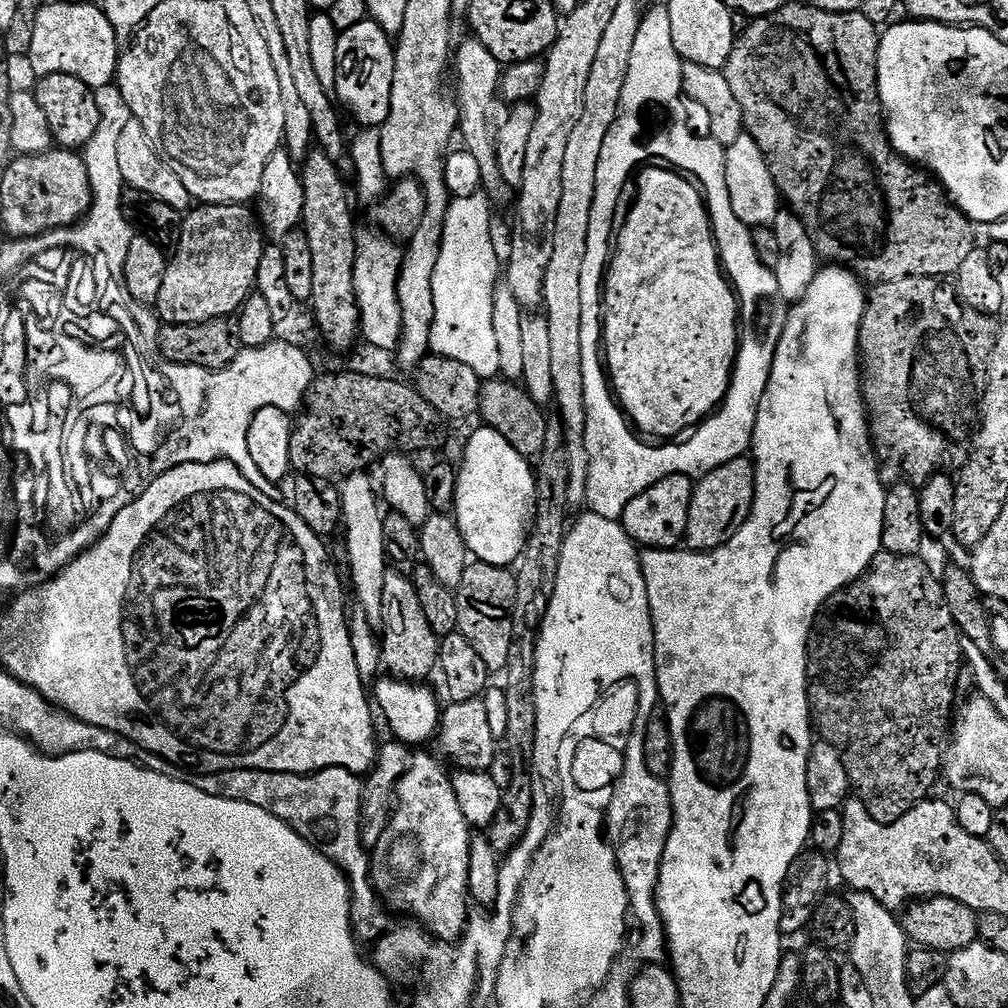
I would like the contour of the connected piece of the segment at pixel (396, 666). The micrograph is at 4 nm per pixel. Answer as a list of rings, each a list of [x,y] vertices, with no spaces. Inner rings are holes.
[[[389,570],[382,582],[382,618],[379,627],[384,628],[382,636],[382,664],[389,668],[397,680],[409,682],[427,681],[431,672],[435,673],[440,658],[441,637],[436,636],[422,610],[411,575],[400,570]]]

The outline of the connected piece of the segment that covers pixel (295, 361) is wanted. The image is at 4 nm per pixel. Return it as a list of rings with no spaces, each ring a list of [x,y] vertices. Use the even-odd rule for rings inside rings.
[[[278,339],[261,348],[244,348],[234,358],[234,362],[226,365],[222,370],[211,372],[207,368],[198,366],[182,366],[181,364],[165,363],[164,366],[172,382],[180,392],[180,400],[184,400],[184,416],[188,416],[186,426],[176,428],[176,444],[173,448],[167,448],[162,456],[165,469],[177,468],[180,464],[208,464],[211,460],[228,460],[239,472],[241,472],[255,489],[271,501],[283,503],[286,494],[275,481],[266,478],[258,466],[250,458],[250,446],[248,445],[248,431],[250,422],[258,410],[266,406],[274,406],[278,410],[289,414],[299,409],[301,400],[304,399],[306,390],[312,385],[314,371],[308,361],[307,351],[298,345],[287,345]]]

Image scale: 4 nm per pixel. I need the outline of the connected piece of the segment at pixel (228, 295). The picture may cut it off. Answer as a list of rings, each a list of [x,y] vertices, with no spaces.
[[[206,204],[196,206],[184,216],[184,225],[182,226],[182,238],[176,244],[171,253],[166,278],[162,278],[162,294],[158,294],[154,305],[155,311],[160,311],[161,321],[164,324],[197,324],[206,322],[210,318],[222,318],[223,316],[236,316],[240,307],[248,301],[249,296],[253,295],[256,288],[256,279],[258,278],[258,264],[262,259],[264,247],[266,245],[266,236],[258,223],[258,216],[255,211],[251,212],[251,207],[242,204]]]

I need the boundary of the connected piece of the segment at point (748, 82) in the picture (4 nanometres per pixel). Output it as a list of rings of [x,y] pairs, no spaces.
[[[790,2],[786,6],[782,6],[782,10],[778,10],[774,14],[770,14],[769,16],[758,16],[751,21],[746,32],[736,37],[736,45],[730,50],[730,58],[725,62],[722,71],[726,78],[726,82],[730,82],[730,90],[733,92],[734,98],[738,98],[738,106],[742,106],[745,133],[751,135],[758,144],[758,149],[762,150],[762,154],[766,158],[766,166],[774,178],[776,189],[780,192],[783,203],[787,205],[798,219],[800,219],[802,226],[806,226],[806,234],[810,234],[810,242],[814,242],[814,250],[821,261],[827,262],[832,266],[839,265],[839,267],[847,268],[849,272],[852,272],[861,282],[868,286],[894,282],[898,278],[910,278],[911,276],[935,276],[937,278],[955,277],[960,271],[962,262],[966,262],[966,258],[970,258],[970,254],[977,251],[977,229],[974,227],[972,221],[968,219],[968,215],[966,215],[965,212],[961,212],[960,209],[948,199],[944,189],[940,187],[939,183],[937,183],[927,171],[921,170],[917,165],[905,160],[903,156],[899,156],[899,154],[892,149],[892,143],[888,140],[888,129],[884,123],[884,117],[880,106],[880,91],[876,85],[878,82],[878,70],[876,69],[878,66],[878,46],[880,45],[881,35],[882,32],[878,25],[874,22],[870,22],[870,18],[866,18],[858,10],[854,12],[831,12],[830,10],[822,10],[821,8],[810,6],[807,2],[800,2],[800,4]]]

